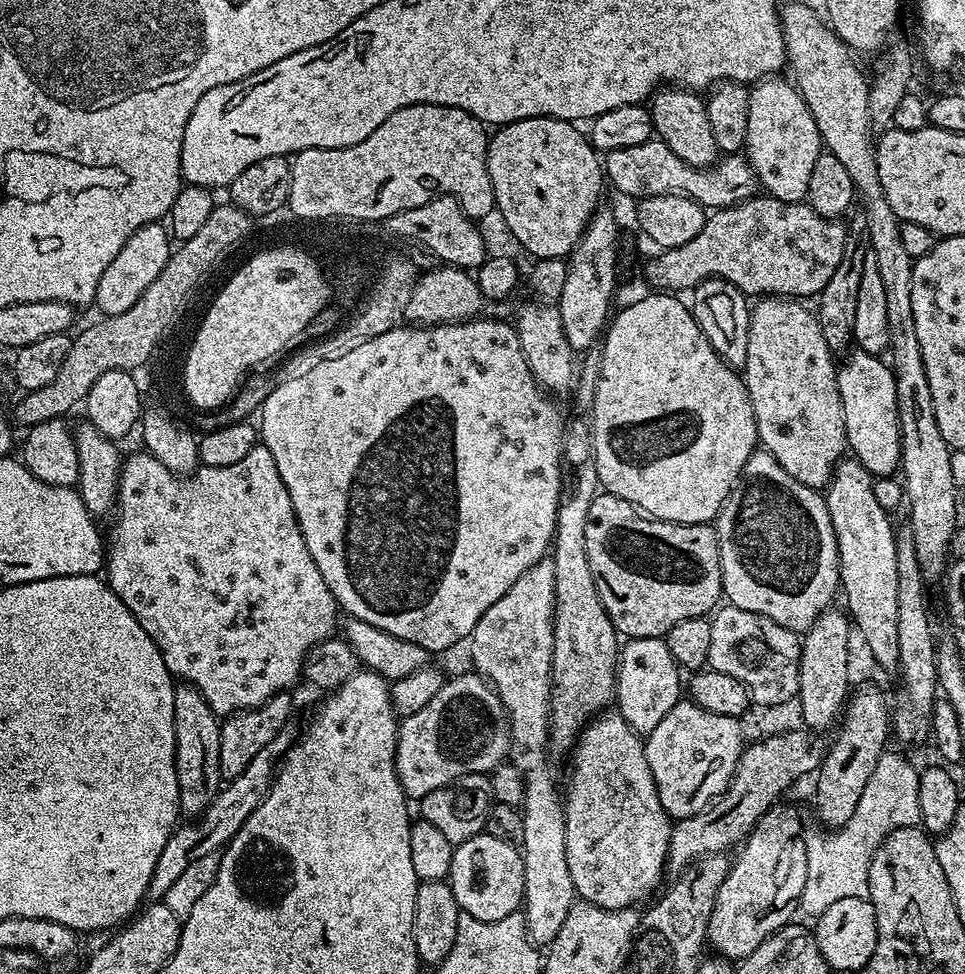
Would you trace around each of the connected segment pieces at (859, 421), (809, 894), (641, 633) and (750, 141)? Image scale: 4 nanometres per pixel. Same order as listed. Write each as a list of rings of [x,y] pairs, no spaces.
[[[856,350],[848,358],[845,364],[839,365],[836,373],[844,411],[844,439],[851,455],[859,460],[873,477],[891,477],[901,467],[900,416],[896,408],[895,378],[892,369],[880,356],[872,356],[868,352]]]
[[[885,750],[874,766],[874,774],[870,774],[870,782],[866,782],[866,790],[862,790],[862,798],[858,798],[858,807],[850,814],[850,822],[841,828],[820,832],[809,831],[805,835],[806,842],[806,886],[802,890],[799,911],[811,918],[818,918],[826,910],[826,906],[834,906],[841,898],[865,898],[866,866],[874,858],[876,845],[899,828],[911,828],[920,824],[920,807],[918,806],[918,782],[920,772],[904,756],[892,750]]]
[[[598,494],[590,502],[584,549],[600,601],[621,637],[633,640],[667,637],[669,630],[678,622],[695,616],[707,617],[721,603],[724,583],[720,539],[711,523],[675,524],[669,520],[654,520],[622,498]]]
[[[765,78],[750,88],[750,119],[747,121],[743,151],[754,170],[759,187],[782,202],[801,203],[807,197],[810,174],[818,162],[822,141],[799,89],[787,80]]]

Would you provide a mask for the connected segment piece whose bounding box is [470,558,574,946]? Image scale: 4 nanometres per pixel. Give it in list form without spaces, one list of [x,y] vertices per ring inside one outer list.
[[[550,558],[539,560],[474,626],[470,637],[472,644],[472,664],[479,675],[483,676],[495,688],[498,698],[508,712],[508,725],[512,731],[510,763],[520,771],[524,783],[524,802],[522,815],[524,818],[524,902],[522,915],[528,927],[528,938],[537,946],[548,946],[558,934],[562,922],[574,903],[574,889],[570,870],[566,866],[566,834],[564,833],[564,805],[562,792],[556,789],[556,780],[552,777],[552,768],[548,765],[550,745],[548,742],[548,722],[552,702],[552,614],[556,603],[556,574],[554,562]]]

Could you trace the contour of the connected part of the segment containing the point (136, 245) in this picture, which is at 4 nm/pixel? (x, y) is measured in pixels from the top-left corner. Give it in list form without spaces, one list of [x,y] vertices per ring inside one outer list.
[[[160,222],[142,226],[137,232],[130,234],[130,238],[126,238],[126,246],[118,250],[114,262],[110,262],[110,266],[102,270],[102,278],[98,278],[95,307],[100,307],[104,316],[122,314],[122,310],[130,310],[130,306],[134,306],[134,302],[138,302],[138,298],[146,294],[154,278],[164,272],[170,255],[168,244],[170,245],[170,233]]]

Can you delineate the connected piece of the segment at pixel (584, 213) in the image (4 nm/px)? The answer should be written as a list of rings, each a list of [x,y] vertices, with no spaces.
[[[539,116],[538,118],[526,118],[513,124],[497,127],[491,133],[488,141],[488,173],[492,183],[492,193],[496,199],[495,211],[498,216],[500,212],[505,226],[508,227],[509,234],[536,260],[555,260],[567,257],[572,249],[576,247],[584,231],[588,229],[588,224],[592,221],[592,215],[601,207],[600,195],[603,194],[604,188],[606,189],[606,173],[602,167],[602,160],[596,149],[592,147],[589,137],[585,133],[583,136],[576,128],[579,127],[571,120],[559,120],[553,116]]]

